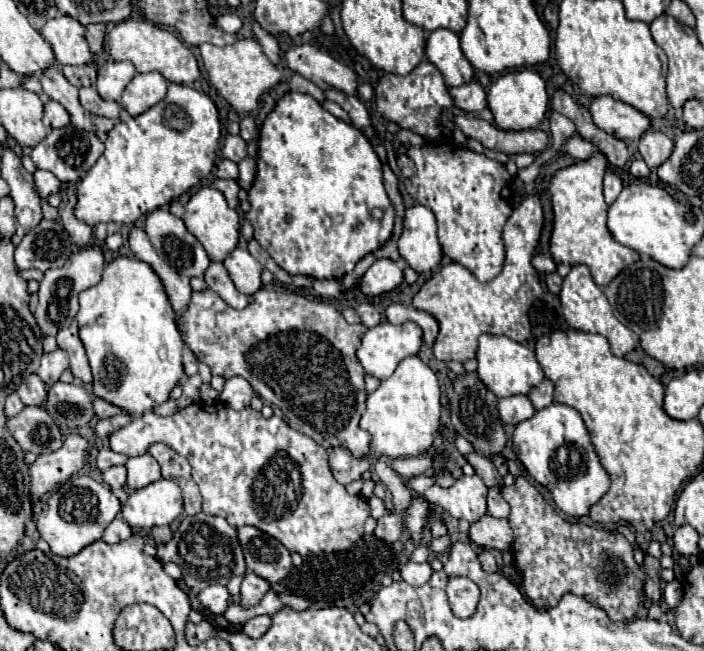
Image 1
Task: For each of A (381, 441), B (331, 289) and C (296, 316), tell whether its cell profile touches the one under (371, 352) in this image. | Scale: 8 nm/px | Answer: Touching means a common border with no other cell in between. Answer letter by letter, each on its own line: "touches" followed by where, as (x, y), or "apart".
A: touches (397, 365)
B: apart
C: touches (357, 349)

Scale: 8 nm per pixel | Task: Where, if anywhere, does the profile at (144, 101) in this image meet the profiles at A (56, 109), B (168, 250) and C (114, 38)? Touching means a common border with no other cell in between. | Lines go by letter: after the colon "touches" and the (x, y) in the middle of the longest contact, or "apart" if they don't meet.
A: apart
B: apart
C: touches (157, 72)

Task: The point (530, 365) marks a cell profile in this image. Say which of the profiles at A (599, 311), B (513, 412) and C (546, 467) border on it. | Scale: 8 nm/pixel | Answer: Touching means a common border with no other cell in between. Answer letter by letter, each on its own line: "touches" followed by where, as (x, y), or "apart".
A: apart
B: touches (513, 394)
C: apart

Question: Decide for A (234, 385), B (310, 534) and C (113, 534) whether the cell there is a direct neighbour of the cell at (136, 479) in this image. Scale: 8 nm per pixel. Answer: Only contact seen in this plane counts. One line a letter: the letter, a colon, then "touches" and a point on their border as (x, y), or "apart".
A: apart
B: touches (137, 455)
C: apart

